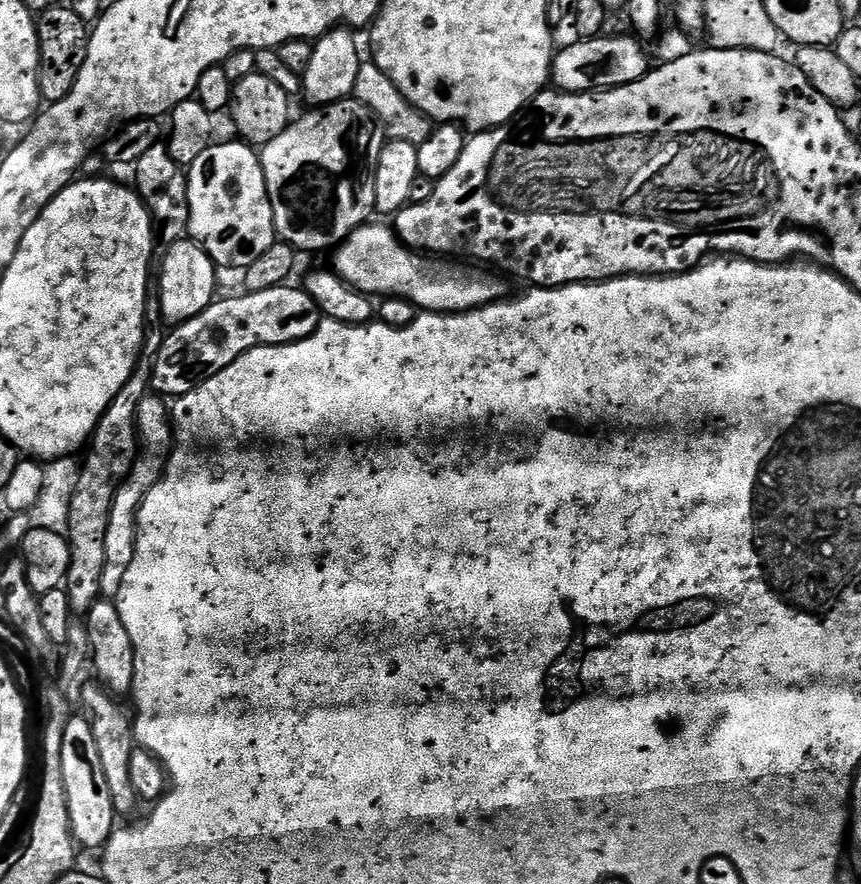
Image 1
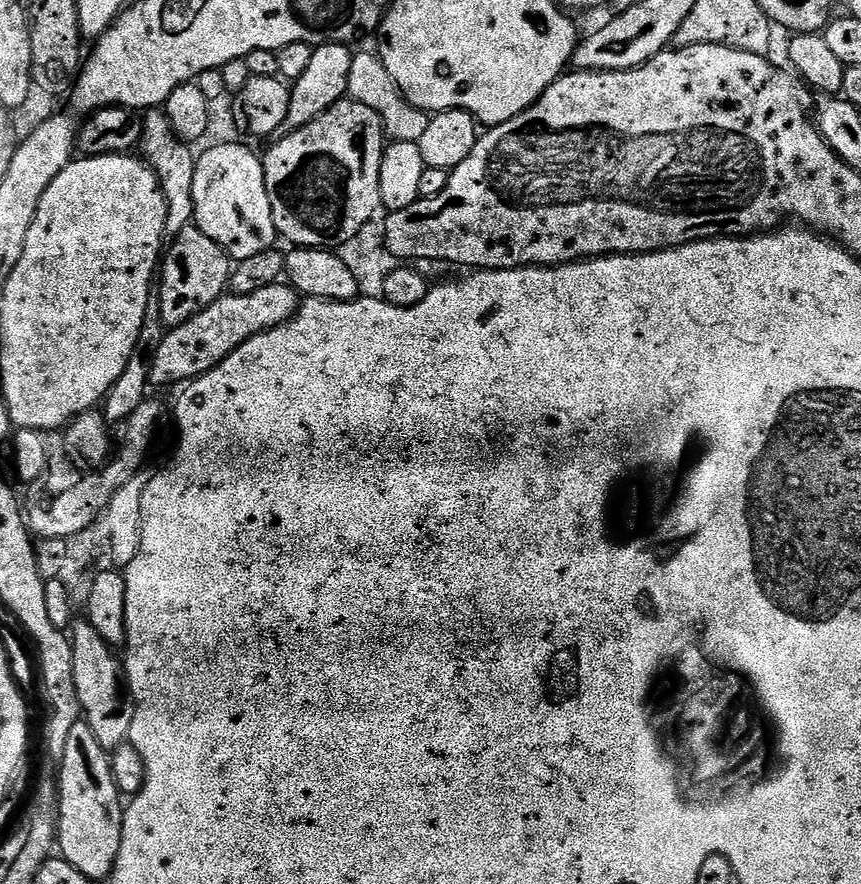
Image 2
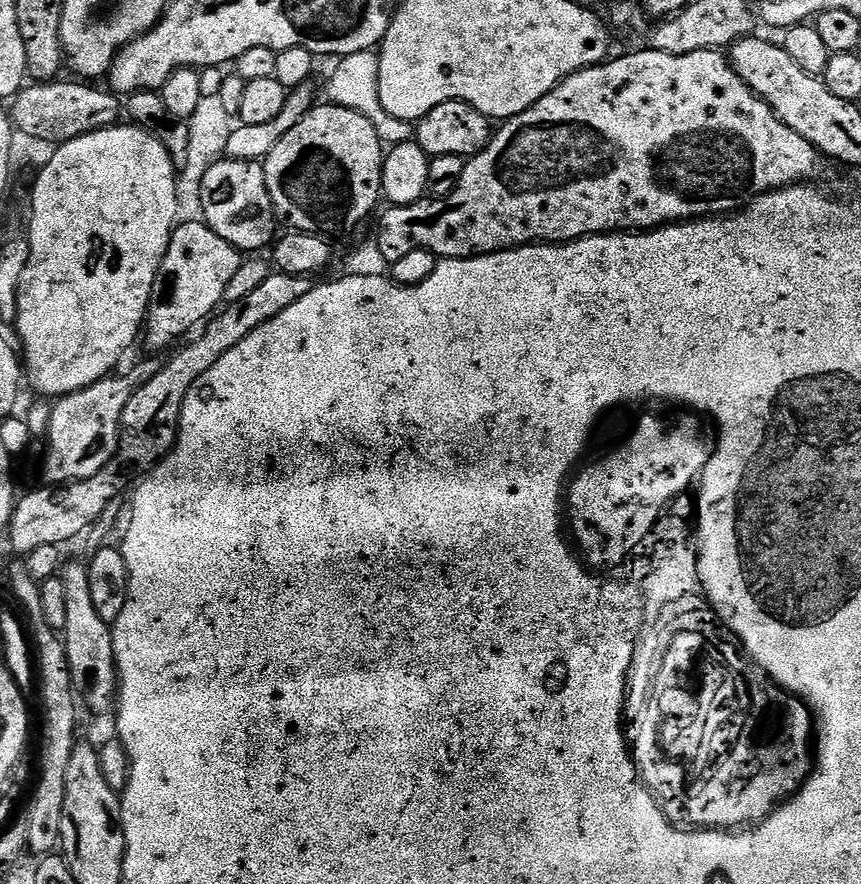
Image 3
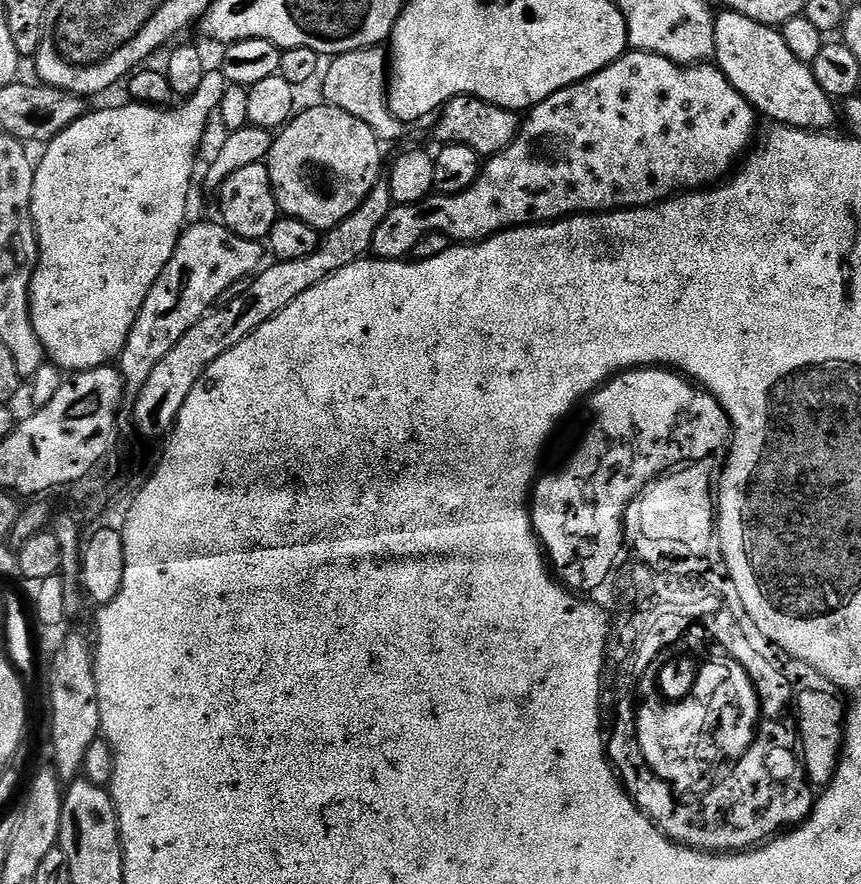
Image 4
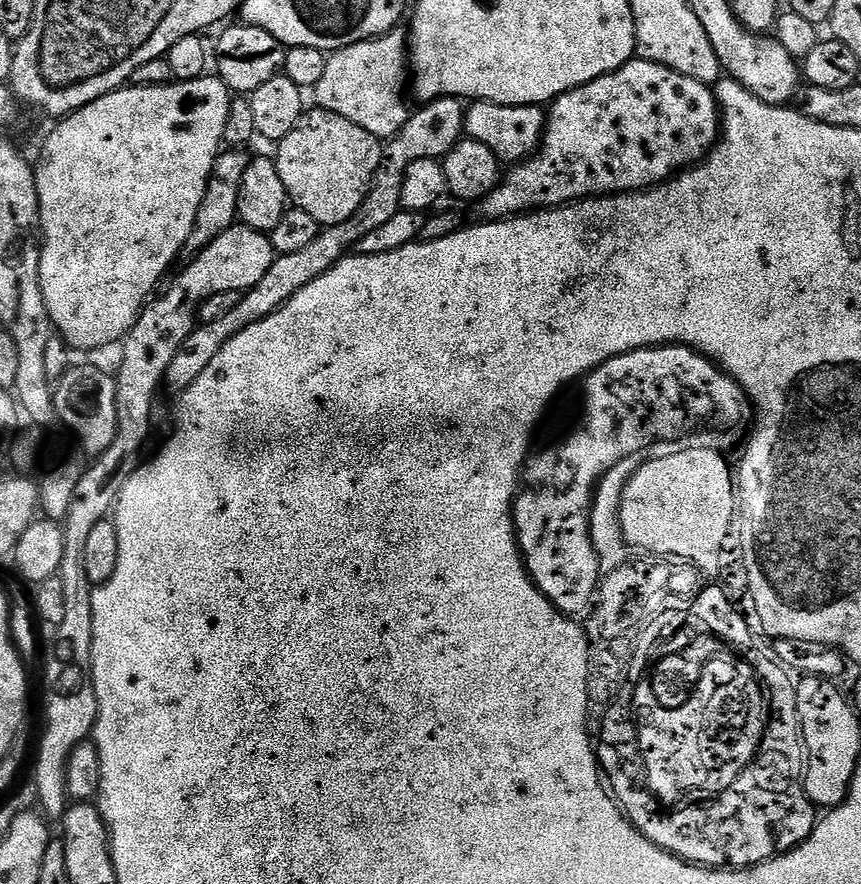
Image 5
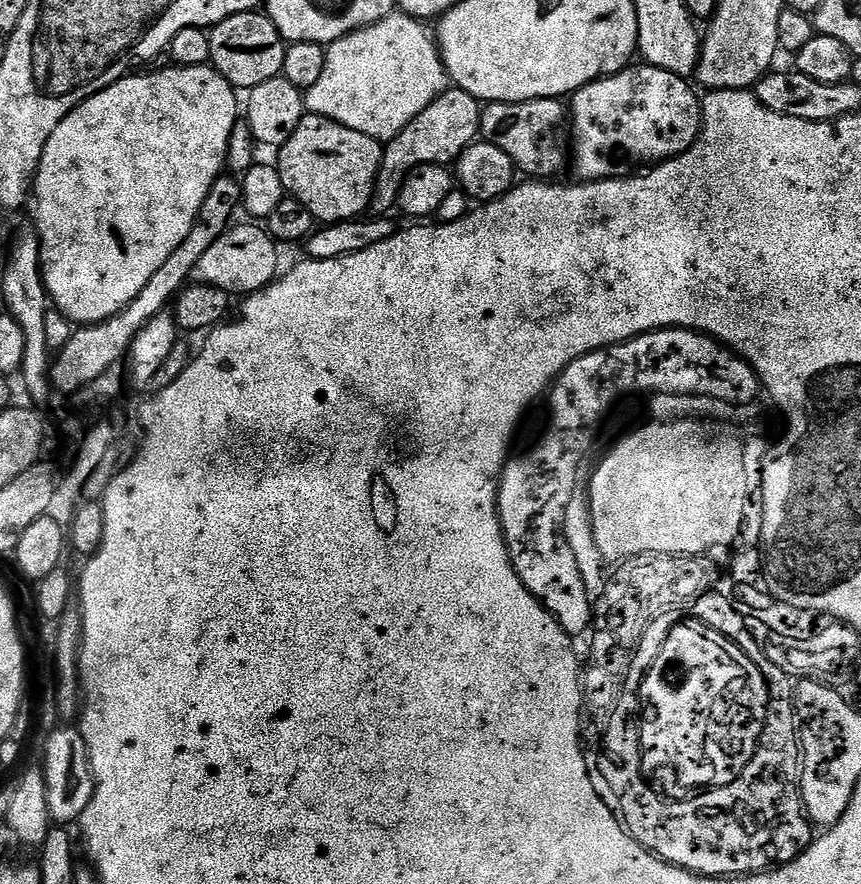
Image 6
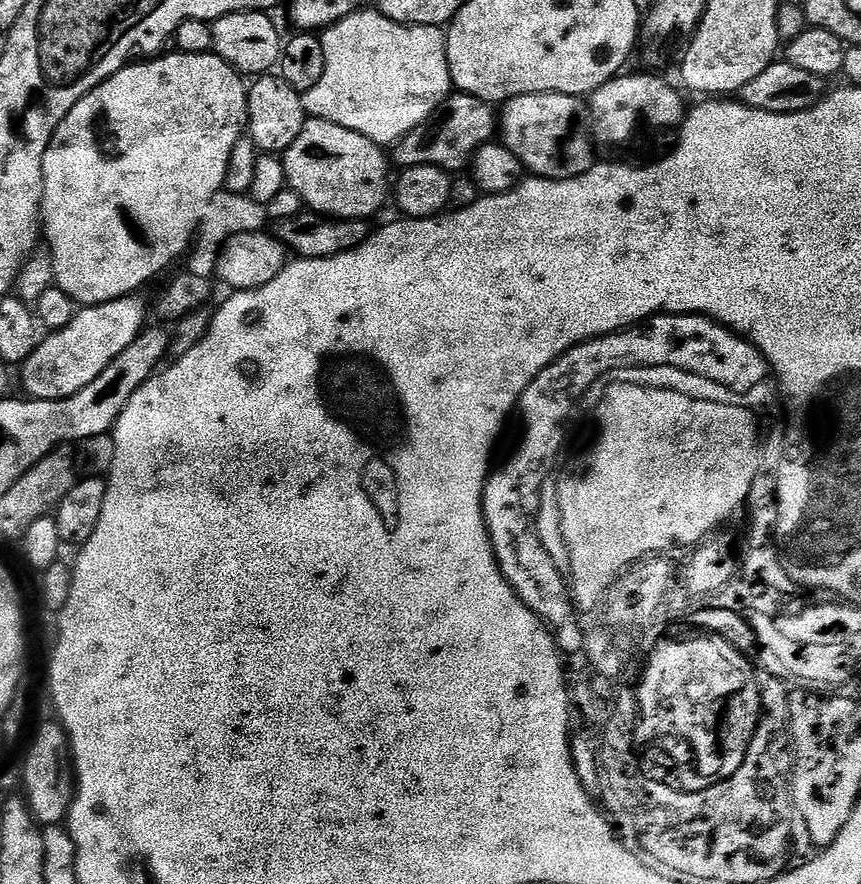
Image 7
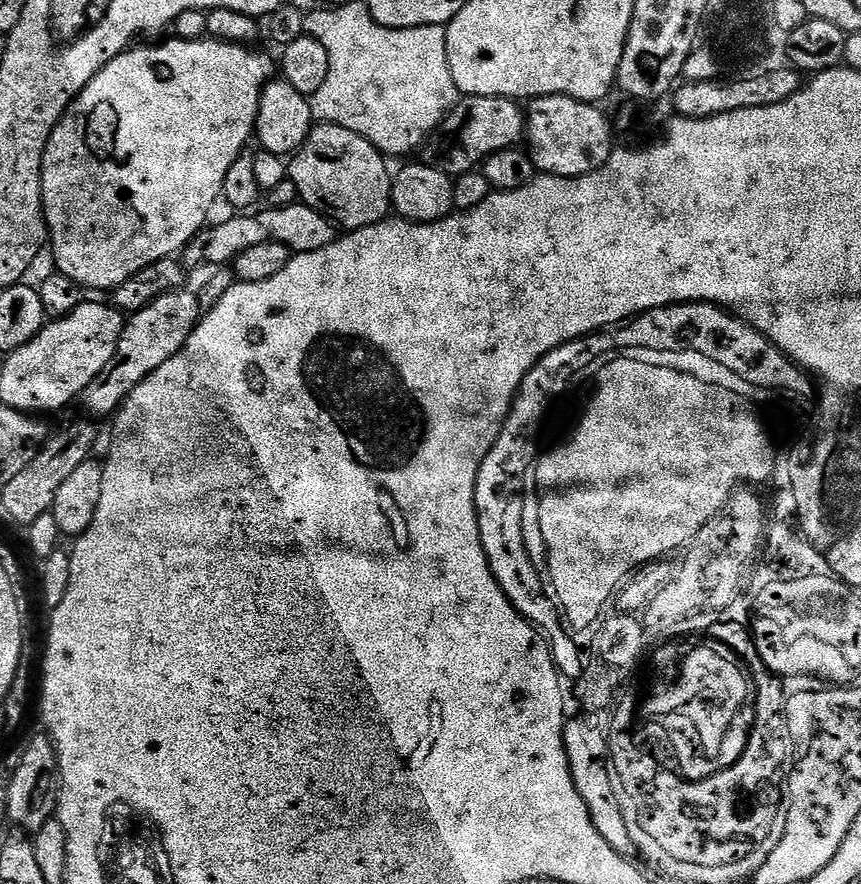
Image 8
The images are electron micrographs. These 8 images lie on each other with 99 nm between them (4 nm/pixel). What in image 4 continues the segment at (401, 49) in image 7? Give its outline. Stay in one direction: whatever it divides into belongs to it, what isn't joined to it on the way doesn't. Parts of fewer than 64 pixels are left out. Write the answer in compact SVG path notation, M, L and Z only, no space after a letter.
M380 46L363 48L335 57L329 64L332 65L329 68L327 65L322 72L323 103L332 104L338 110L346 110L346 114L354 114L354 118L366 122L366 126L370 126L370 130L374 130L381 141L402 139L406 125L392 113L388 105L389 53Z

